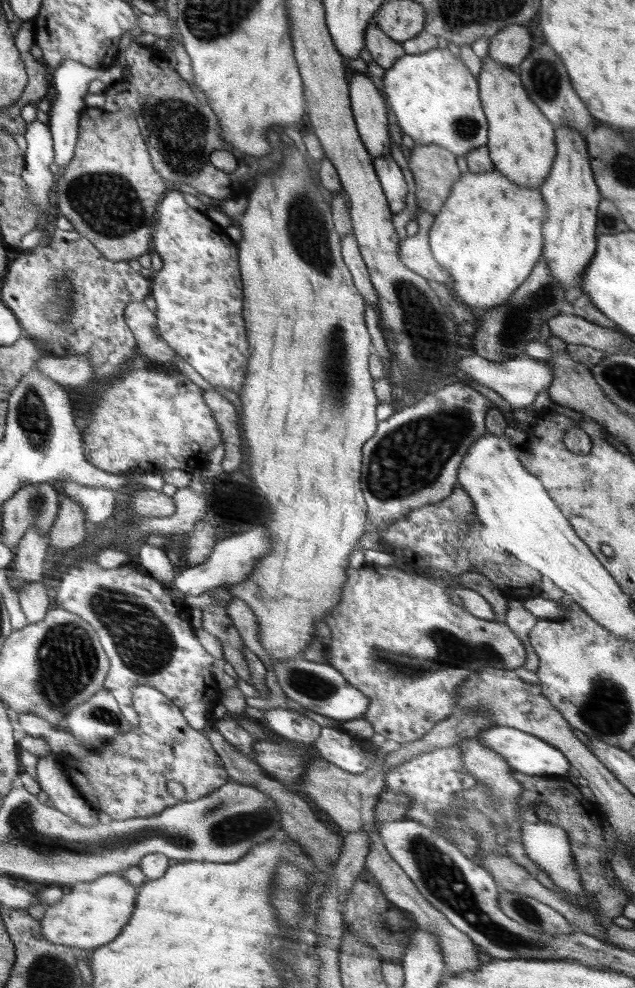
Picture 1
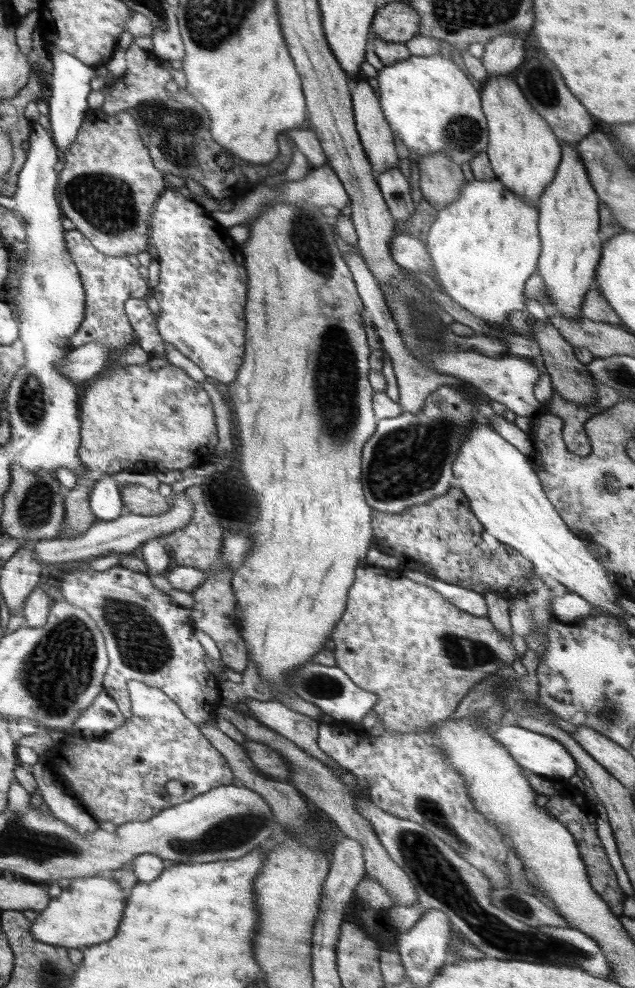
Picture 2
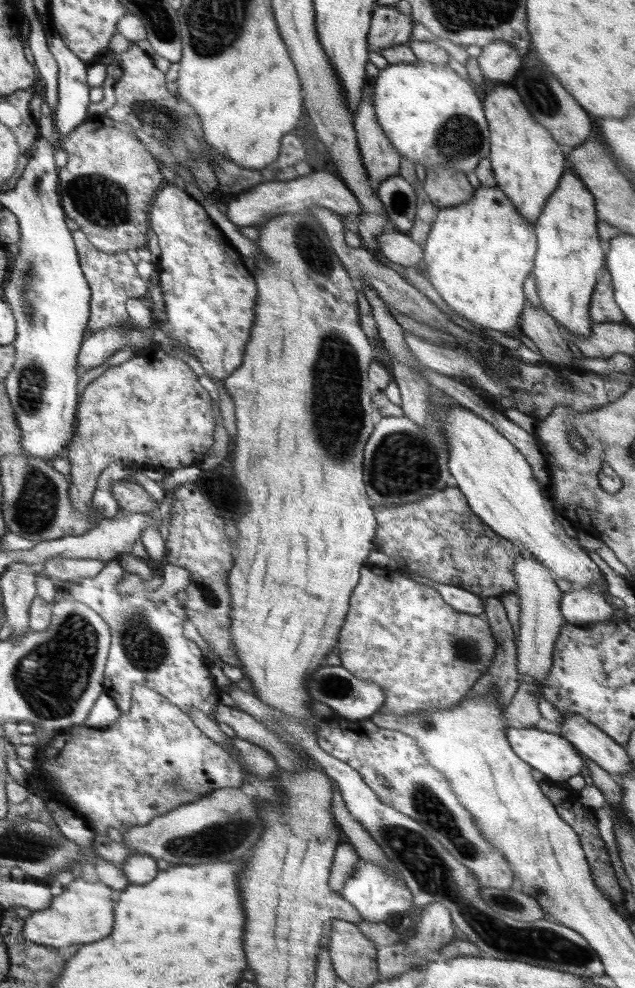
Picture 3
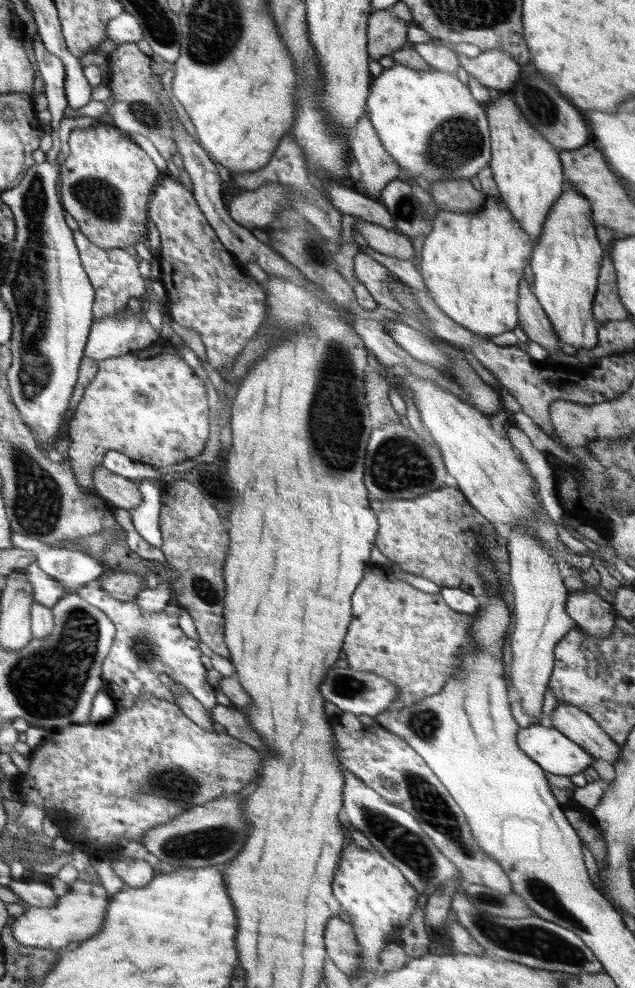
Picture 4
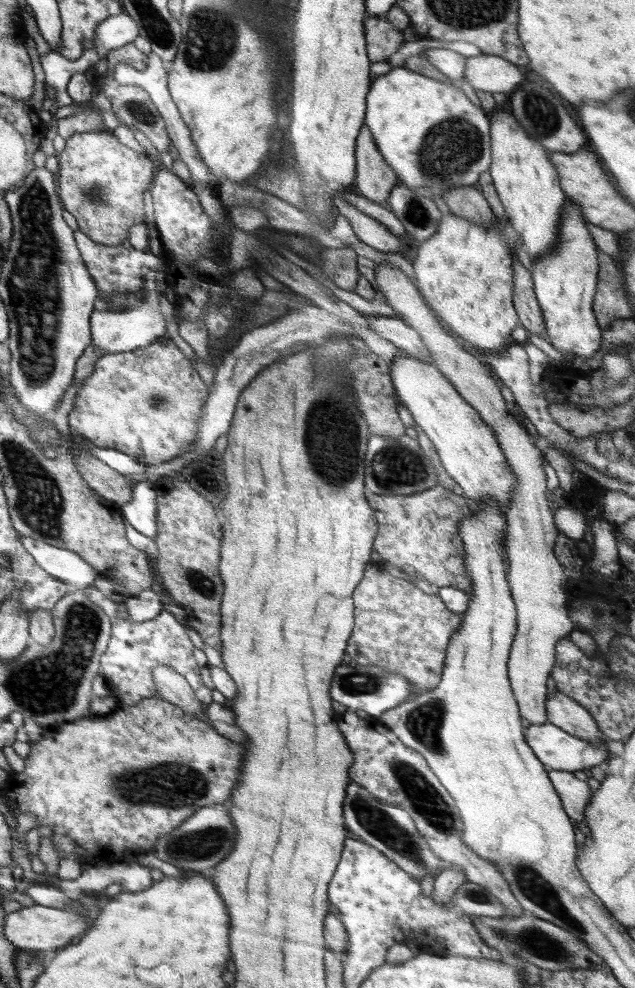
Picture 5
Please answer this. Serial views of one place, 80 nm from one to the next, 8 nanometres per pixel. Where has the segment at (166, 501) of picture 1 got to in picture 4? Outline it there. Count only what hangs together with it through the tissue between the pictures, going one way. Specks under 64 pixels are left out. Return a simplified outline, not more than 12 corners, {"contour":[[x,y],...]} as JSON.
{"contour":[[95,466],[98,495],[126,510],[148,506],[137,481]]}

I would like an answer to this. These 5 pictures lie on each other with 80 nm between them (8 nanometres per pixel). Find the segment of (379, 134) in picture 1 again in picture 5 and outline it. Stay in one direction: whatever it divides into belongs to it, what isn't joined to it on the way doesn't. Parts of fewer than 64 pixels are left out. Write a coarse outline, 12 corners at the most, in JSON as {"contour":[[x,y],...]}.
{"contour":[[364,126],[357,138],[357,187],[387,206],[396,171]]}

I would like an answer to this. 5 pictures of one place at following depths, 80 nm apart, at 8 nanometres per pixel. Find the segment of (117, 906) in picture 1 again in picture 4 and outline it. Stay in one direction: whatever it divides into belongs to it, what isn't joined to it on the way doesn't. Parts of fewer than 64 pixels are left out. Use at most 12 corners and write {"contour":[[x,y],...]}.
{"contour":[[78,879],[53,907],[26,907],[23,945],[62,949],[97,936],[110,896]]}

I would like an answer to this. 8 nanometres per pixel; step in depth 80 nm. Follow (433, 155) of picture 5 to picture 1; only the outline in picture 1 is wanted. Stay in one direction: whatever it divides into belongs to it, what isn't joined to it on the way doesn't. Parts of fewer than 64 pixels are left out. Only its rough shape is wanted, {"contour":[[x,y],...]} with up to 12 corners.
{"contour":[[448,47],[380,84],[403,134],[457,157],[487,143],[479,84]]}

